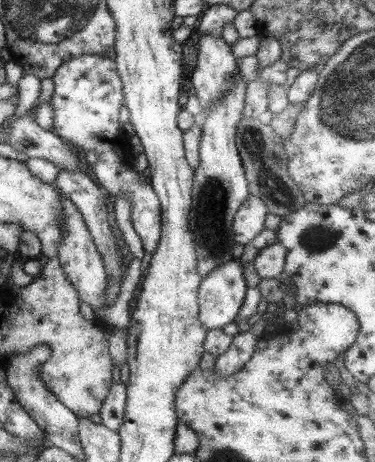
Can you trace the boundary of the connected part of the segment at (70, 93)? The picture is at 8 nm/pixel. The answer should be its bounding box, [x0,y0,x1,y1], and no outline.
[49,55,162,255]

